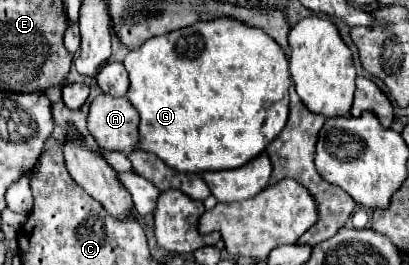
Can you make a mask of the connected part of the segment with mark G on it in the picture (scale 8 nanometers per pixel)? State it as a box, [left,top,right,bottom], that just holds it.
[123,17,291,173]

